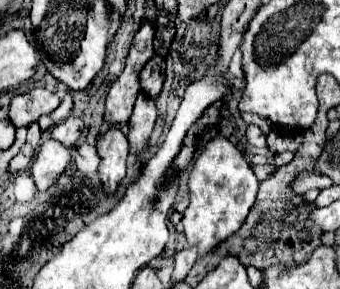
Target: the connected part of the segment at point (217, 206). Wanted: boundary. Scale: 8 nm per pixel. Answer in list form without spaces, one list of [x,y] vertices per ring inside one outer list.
[[[218,135],[210,139],[200,157],[196,159],[188,181],[190,205],[182,217],[182,227],[188,245],[196,245],[200,249],[200,255],[204,255],[216,243],[236,233],[256,201],[258,185],[260,179],[256,177],[252,165],[228,137]]]

